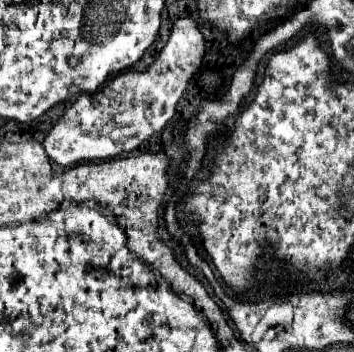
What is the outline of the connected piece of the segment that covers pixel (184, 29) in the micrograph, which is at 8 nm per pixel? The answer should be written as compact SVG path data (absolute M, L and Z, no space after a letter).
M192 18L178 20L174 24L174 30L172 30L168 44L164 46L164 50L160 52L160 56L156 58L156 62L148 70L144 70L144 72L128 70L128 72L116 76L104 90L92 92L92 94L80 94L72 102L72 106L66 108L62 120L58 124L54 124L54 128L48 132L48 136L44 140L44 150L60 166L70 166L80 160L114 158L114 156L136 150L152 134L158 134L168 124L168 120L174 116L178 100L182 98L190 78L196 74L196 70L202 64L202 56L204 56L204 36L198 30L196 22Z

